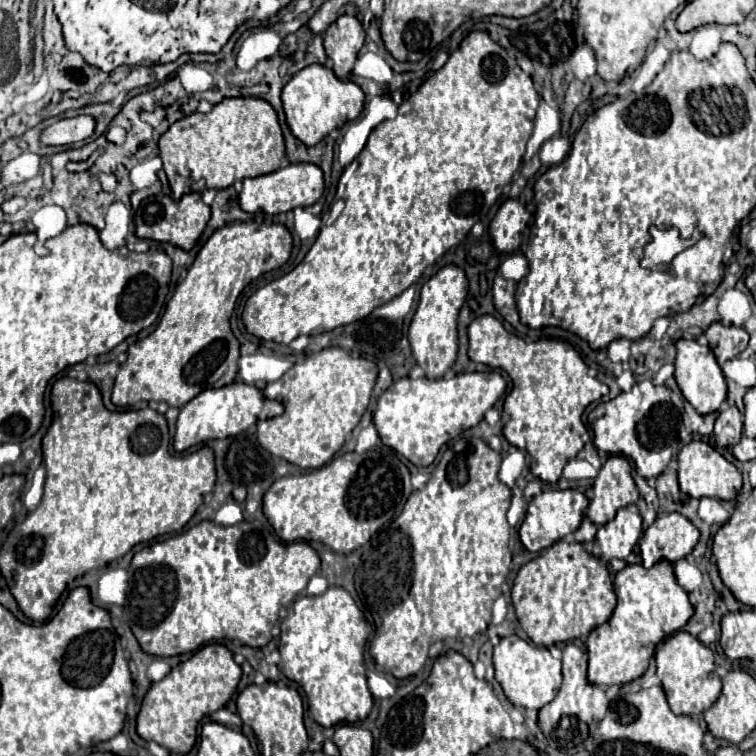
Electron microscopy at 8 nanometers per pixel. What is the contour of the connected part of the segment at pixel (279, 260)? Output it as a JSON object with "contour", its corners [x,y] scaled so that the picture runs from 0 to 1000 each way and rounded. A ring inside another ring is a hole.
{"contour":[[[311,294],[311,296],[300,296],[284,304],[282,312],[263,331],[245,370],[234,378],[231,389],[221,399],[218,415],[210,431],[205,434],[205,439],[171,458],[168,479],[160,481],[157,495],[152,500],[152,513],[149,513],[149,526],[147,526],[149,534],[173,537],[187,529],[192,532],[218,529],[224,537],[239,540],[274,513],[290,513],[290,511],[306,508],[313,497],[316,450],[306,439],[303,421],[311,407],[313,392],[317,392],[319,384],[332,370],[343,368],[348,360],[374,352],[385,339],[385,328],[388,328],[388,315],[385,315],[385,307],[374,296],[340,299],[337,294]]]}

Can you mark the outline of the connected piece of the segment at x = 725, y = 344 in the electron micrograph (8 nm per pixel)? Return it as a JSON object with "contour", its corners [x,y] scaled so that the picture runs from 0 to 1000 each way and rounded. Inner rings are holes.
{"contour":[[[943,426],[935,434],[933,444],[935,444],[938,460],[943,463],[951,481],[980,468],[988,460],[988,452],[991,452],[991,442],[983,434],[956,431],[954,426]]]}

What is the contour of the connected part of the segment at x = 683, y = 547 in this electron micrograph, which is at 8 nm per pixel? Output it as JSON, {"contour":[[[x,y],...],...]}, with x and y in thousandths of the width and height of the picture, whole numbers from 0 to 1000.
{"contour":[[[872,680],[869,688],[853,701],[845,717],[845,735],[853,751],[872,741],[893,746],[911,735],[925,714],[925,701],[901,680]]]}

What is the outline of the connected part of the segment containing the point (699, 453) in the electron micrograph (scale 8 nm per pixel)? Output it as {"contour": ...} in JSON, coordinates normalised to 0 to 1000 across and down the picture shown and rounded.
{"contour":[[[933,585],[909,587],[898,598],[896,608],[898,608],[898,643],[901,643],[901,651],[911,653],[914,659],[938,656],[938,659],[948,659],[948,661],[970,661],[978,653],[980,643],[983,643],[980,624]]]}

